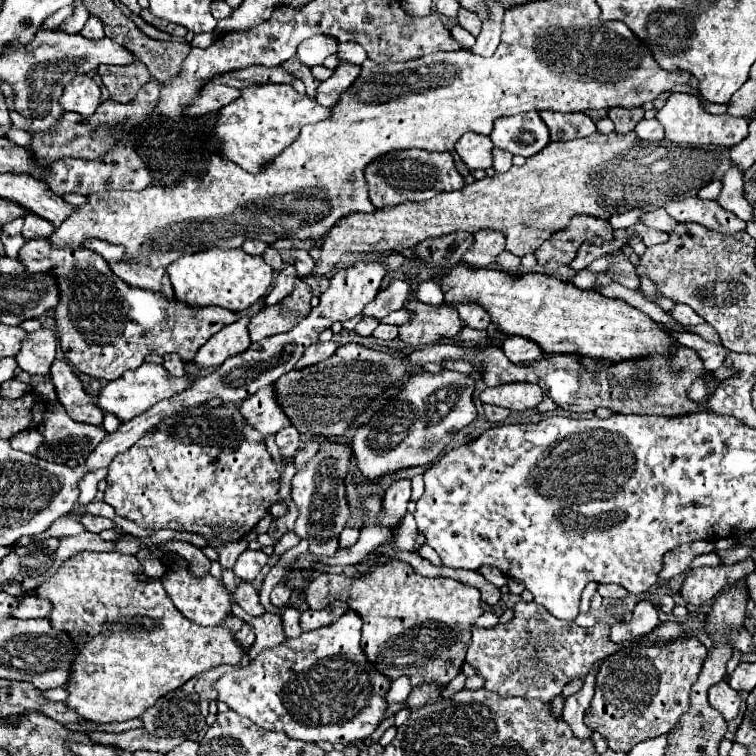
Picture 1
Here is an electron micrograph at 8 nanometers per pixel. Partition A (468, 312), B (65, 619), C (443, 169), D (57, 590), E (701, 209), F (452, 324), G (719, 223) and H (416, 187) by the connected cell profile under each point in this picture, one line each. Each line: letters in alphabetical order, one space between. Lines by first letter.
A
B D
C H
E G
F

